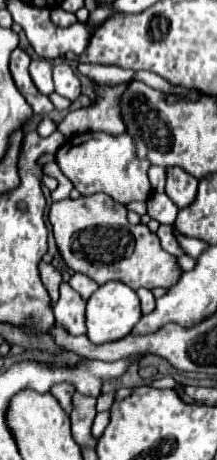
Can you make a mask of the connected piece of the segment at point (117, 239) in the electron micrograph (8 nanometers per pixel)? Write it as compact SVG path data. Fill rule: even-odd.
M92 194L80 196L78 200L66 198L54 202L48 218L58 250L66 264L74 272L82 272L98 284L120 280L132 290L152 290L156 286L170 288L182 276L182 268L178 266L176 256L162 250L158 234L150 232L146 224L130 224L126 218L126 206L108 194Z

